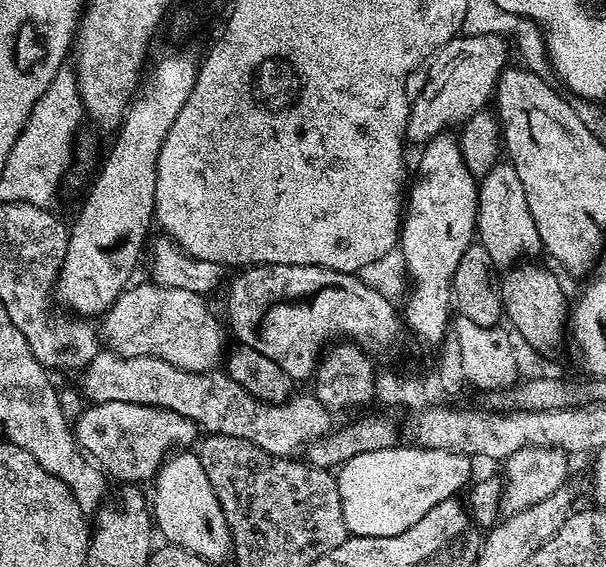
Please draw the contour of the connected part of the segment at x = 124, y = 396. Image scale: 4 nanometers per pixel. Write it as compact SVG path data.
M102 350L82 369L79 376L79 387L85 397L93 404L134 402L138 406L165 408L174 414L180 414L182 418L190 418L205 433L217 432L234 438L246 438L246 442L254 442L254 446L258 446L275 456L295 457L299 453L296 451L300 447L301 451L312 441L319 440L332 432L334 428L334 424L332 424L333 413L328 411L328 408L318 400L315 394L308 394L308 396L293 394L280 404L267 404L265 400L254 398L254 394L242 390L242 386L238 386L238 382L231 380L223 371L191 372L170 366L170 362L162 362L162 358L150 358L149 356L130 358Z

